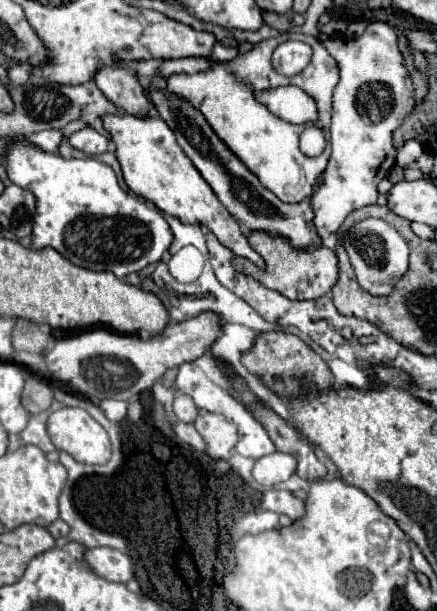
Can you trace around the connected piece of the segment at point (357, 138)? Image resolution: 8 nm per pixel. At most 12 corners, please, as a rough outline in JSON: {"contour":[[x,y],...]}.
{"contour":[[394,29],[317,35],[339,67],[331,153],[313,193],[335,251],[377,203],[393,131],[415,107]]}

